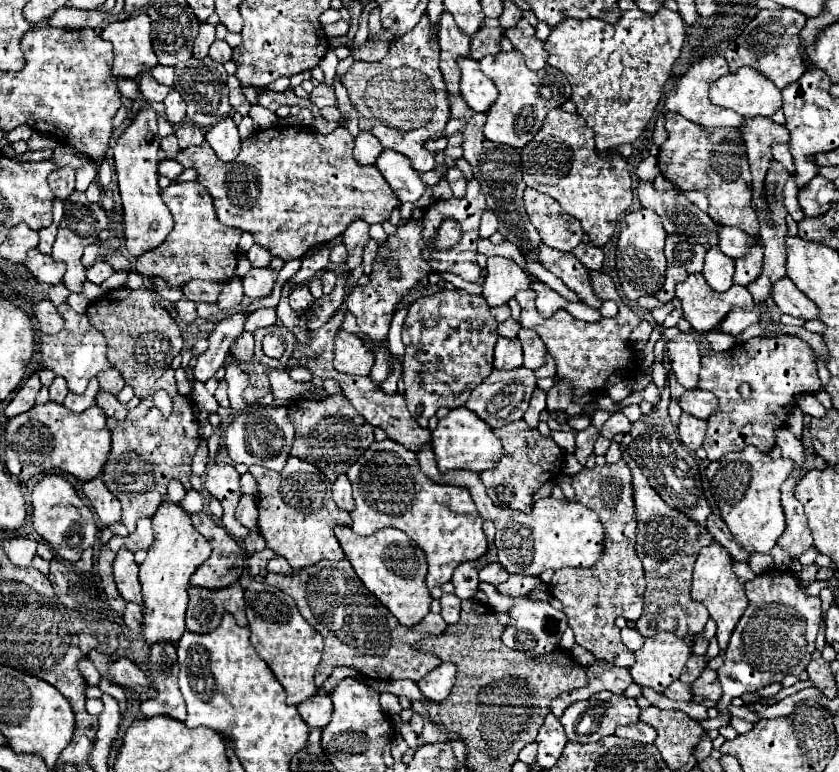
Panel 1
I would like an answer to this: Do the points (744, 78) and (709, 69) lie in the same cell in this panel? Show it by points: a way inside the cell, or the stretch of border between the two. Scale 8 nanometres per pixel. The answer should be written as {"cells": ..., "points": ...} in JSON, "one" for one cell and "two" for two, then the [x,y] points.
{"cells":"two","points":[[730,70],[726,76],[719,77],[719,80],[711,85],[709,97],[715,105],[718,105],[720,108],[733,110],[744,118]]}

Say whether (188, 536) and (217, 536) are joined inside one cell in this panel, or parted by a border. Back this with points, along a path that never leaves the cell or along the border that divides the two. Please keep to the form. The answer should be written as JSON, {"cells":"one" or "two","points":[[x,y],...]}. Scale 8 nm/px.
{"cells":"two","points":[[190,586],[191,575],[195,573],[199,565],[202,565],[209,558],[212,551],[209,541],[192,525],[191,514]]}

